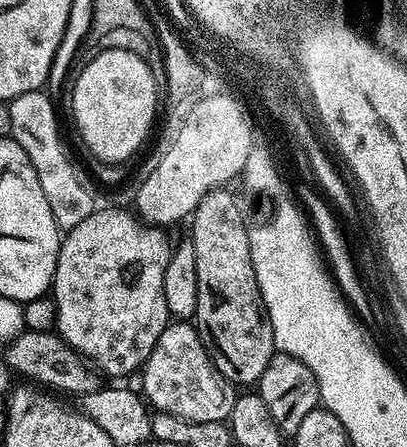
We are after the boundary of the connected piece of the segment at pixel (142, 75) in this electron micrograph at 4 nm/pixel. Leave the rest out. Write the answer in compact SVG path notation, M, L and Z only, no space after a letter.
M99 50L96 58L73 78L72 100L69 111L75 117L75 126L83 142L102 162L125 162L143 146L151 125L155 122L155 74L150 70L148 59L139 58L124 50Z

